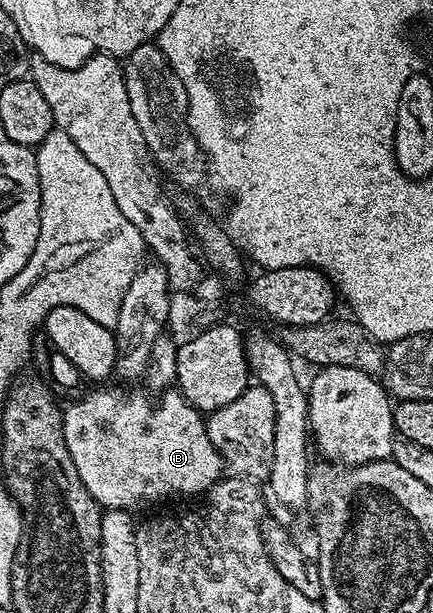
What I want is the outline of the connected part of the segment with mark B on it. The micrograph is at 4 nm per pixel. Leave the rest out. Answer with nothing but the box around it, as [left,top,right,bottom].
[62,388,224,511]

